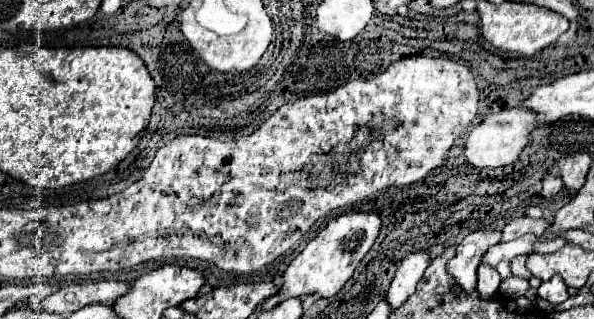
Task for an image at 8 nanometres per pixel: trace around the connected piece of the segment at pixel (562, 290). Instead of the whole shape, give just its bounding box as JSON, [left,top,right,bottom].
[538,277,568,303]

